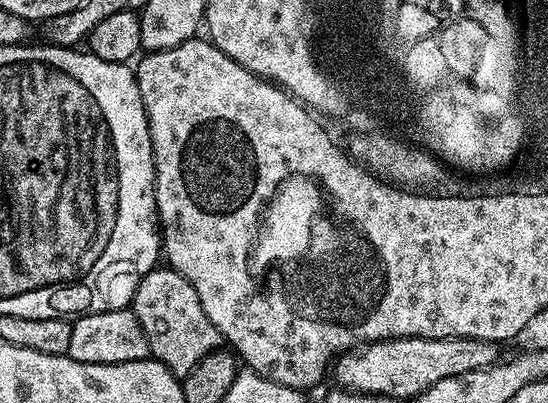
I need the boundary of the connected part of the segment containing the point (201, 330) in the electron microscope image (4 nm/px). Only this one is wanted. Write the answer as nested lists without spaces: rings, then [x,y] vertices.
[[[157,266],[145,274],[134,294],[130,310],[146,334],[151,359],[166,365],[178,378],[187,376],[199,360],[206,358],[206,354],[221,347],[218,326],[206,318],[206,310],[202,310],[202,302],[198,302],[194,286],[190,286],[190,282],[186,282],[182,274],[172,271],[171,267]]]

